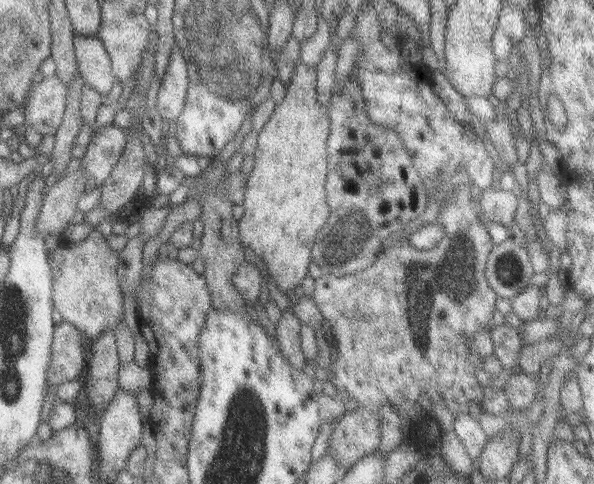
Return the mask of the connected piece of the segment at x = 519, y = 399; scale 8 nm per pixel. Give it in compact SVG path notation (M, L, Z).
M523 372L513 373L504 380L503 396L509 402L510 410L519 411L529 407L529 403L535 399L535 393L539 391L537 374L532 378Z

